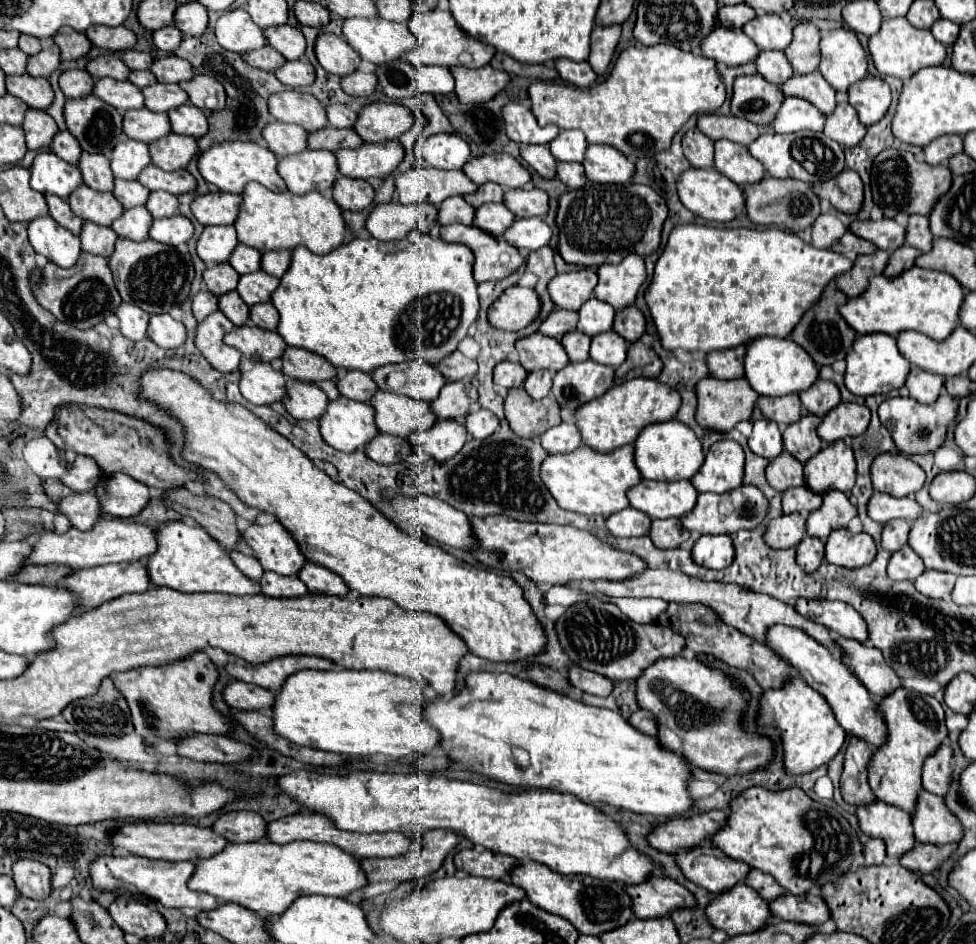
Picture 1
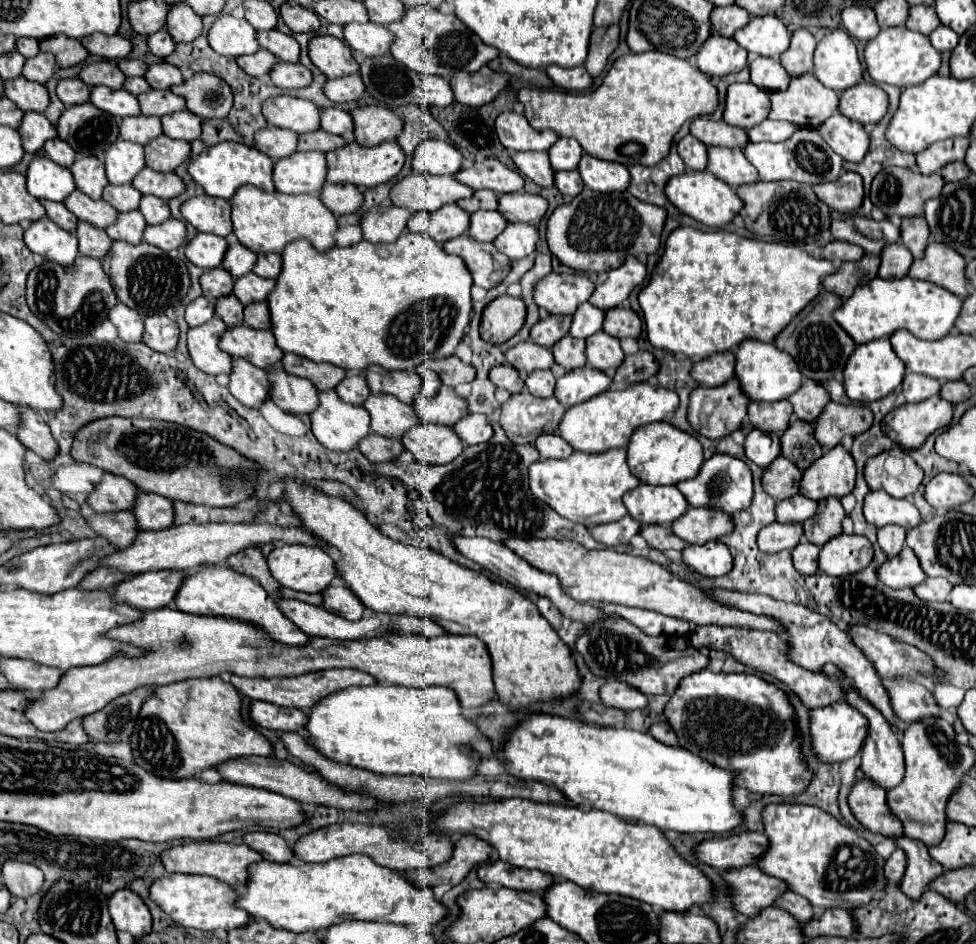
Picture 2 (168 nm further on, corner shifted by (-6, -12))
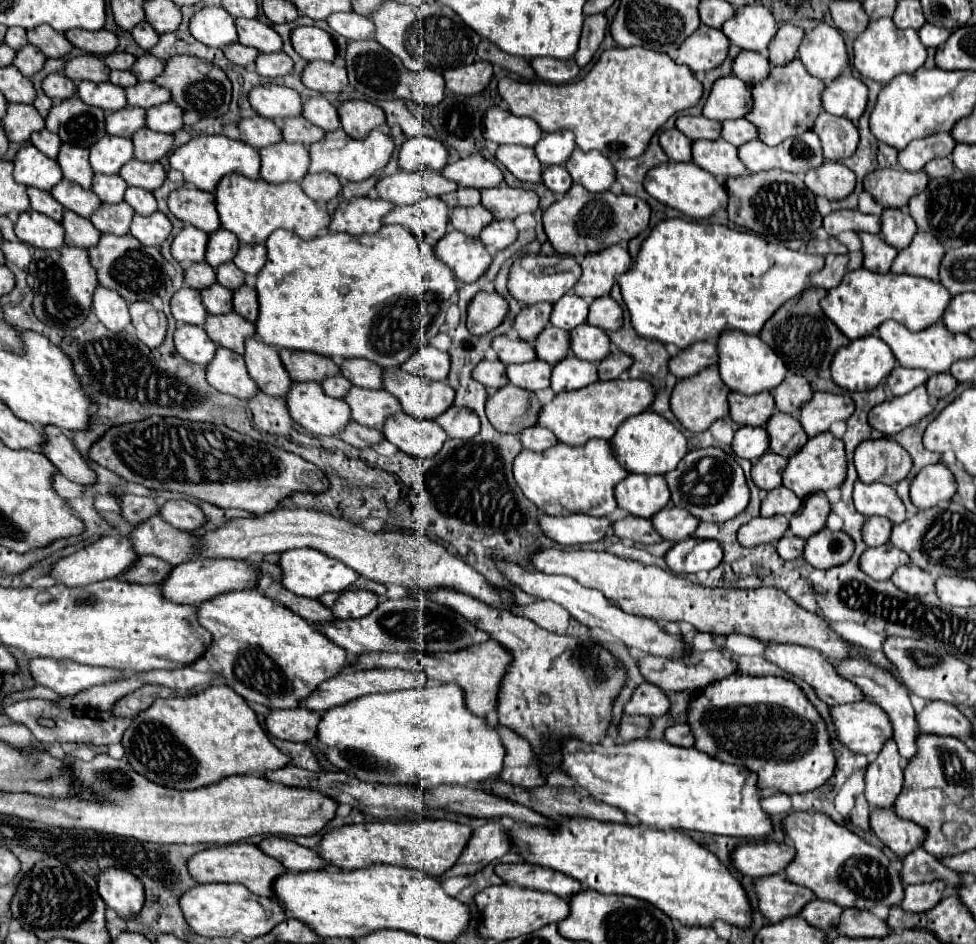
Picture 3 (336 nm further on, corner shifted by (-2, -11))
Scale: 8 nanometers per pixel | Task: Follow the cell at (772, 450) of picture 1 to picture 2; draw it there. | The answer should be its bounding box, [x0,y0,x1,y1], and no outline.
[745,428,781,468]

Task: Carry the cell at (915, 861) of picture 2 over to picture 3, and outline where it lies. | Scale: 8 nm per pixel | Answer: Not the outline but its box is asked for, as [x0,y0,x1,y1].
[901,879,945,913]

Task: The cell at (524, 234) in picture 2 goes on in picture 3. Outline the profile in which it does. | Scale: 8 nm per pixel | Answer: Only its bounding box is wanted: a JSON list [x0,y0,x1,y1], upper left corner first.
[479,219,519,251]

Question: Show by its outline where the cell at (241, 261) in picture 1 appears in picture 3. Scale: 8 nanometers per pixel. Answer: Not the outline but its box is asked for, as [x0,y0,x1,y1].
[205,229,239,269]

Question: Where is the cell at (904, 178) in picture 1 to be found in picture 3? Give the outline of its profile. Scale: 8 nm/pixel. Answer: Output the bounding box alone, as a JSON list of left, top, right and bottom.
[863,169,929,209]

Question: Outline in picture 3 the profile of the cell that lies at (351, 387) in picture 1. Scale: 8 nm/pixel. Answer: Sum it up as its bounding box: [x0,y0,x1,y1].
[321,375,353,399]

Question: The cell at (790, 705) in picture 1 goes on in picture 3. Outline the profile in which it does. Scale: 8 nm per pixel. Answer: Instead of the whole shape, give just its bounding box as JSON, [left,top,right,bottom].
[829,701,891,757]

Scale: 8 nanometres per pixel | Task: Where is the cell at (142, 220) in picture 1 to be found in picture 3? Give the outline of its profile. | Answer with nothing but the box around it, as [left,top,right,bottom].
[91,203,135,235]

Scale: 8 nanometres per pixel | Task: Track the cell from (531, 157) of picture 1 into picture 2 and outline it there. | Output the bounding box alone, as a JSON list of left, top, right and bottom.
[511,152,553,186]

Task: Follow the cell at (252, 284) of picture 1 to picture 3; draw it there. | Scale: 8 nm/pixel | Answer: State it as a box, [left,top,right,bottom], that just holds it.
[215,263,245,291]

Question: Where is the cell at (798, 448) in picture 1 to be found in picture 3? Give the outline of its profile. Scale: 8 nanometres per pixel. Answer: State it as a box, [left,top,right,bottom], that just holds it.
[767,413,809,459]

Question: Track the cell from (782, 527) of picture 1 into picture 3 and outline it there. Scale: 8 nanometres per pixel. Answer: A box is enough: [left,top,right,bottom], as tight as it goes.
[737,515,789,547]

